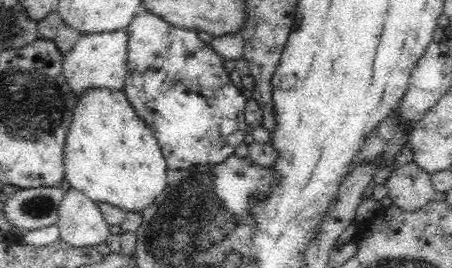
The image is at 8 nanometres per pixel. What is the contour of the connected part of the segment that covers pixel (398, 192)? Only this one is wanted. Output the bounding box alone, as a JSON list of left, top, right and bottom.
[384,162,435,212]

